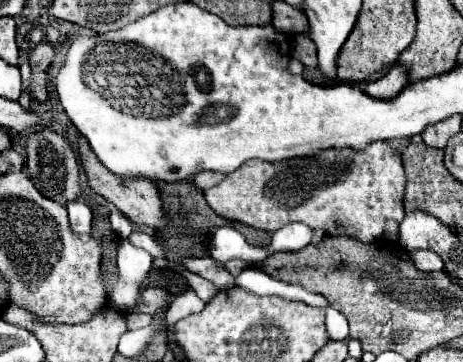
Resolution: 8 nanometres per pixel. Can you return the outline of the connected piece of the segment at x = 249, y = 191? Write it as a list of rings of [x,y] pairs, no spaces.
[[[377,141],[369,145],[363,153],[329,149],[315,157],[305,157],[305,159],[289,159],[289,161],[277,161],[277,163],[269,163],[261,159],[245,161],[243,167],[225,175],[225,179],[219,185],[205,191],[205,199],[211,205],[211,209],[215,209],[217,215],[231,221],[241,221],[261,231],[273,233],[291,221],[301,221],[309,225],[313,231],[323,231],[325,235],[349,235],[363,243],[373,243],[383,235],[385,223],[389,219],[397,223],[403,221],[405,183],[407,183],[407,177],[405,177],[401,155],[391,143]]]

